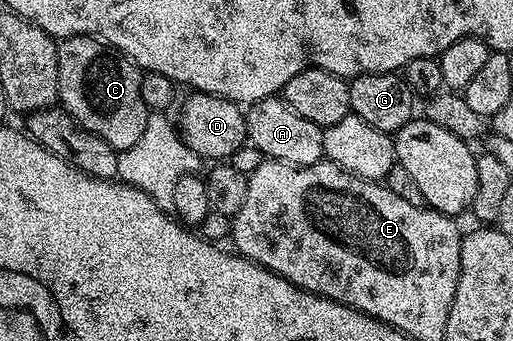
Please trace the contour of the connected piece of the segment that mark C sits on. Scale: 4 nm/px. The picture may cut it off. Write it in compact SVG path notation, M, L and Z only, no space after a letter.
M72 35L69 39L63 39L57 45L57 93L59 103L64 110L83 129L95 133L107 145L111 145L117 152L131 149L135 141L143 133L147 125L149 108L143 105L143 93L139 93L142 72L137 64L119 51L114 51L107 43L93 38L92 35Z

